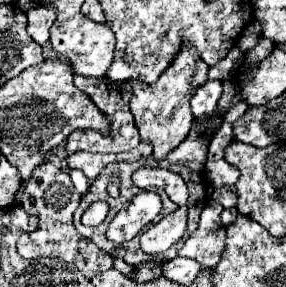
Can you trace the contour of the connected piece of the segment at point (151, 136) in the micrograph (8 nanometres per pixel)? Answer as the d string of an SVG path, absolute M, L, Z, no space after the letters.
M190 44L182 46L182 52L174 58L170 68L160 76L156 84L142 84L140 80L132 80L134 96L130 102L130 110L134 114L142 140L150 142L154 148L152 150L154 160L158 162L164 160L164 156L172 152L184 140L184 136L188 136L190 126L194 122L190 110L190 98L194 88L198 88L206 80L208 80L208 66L200 60L198 52Z

